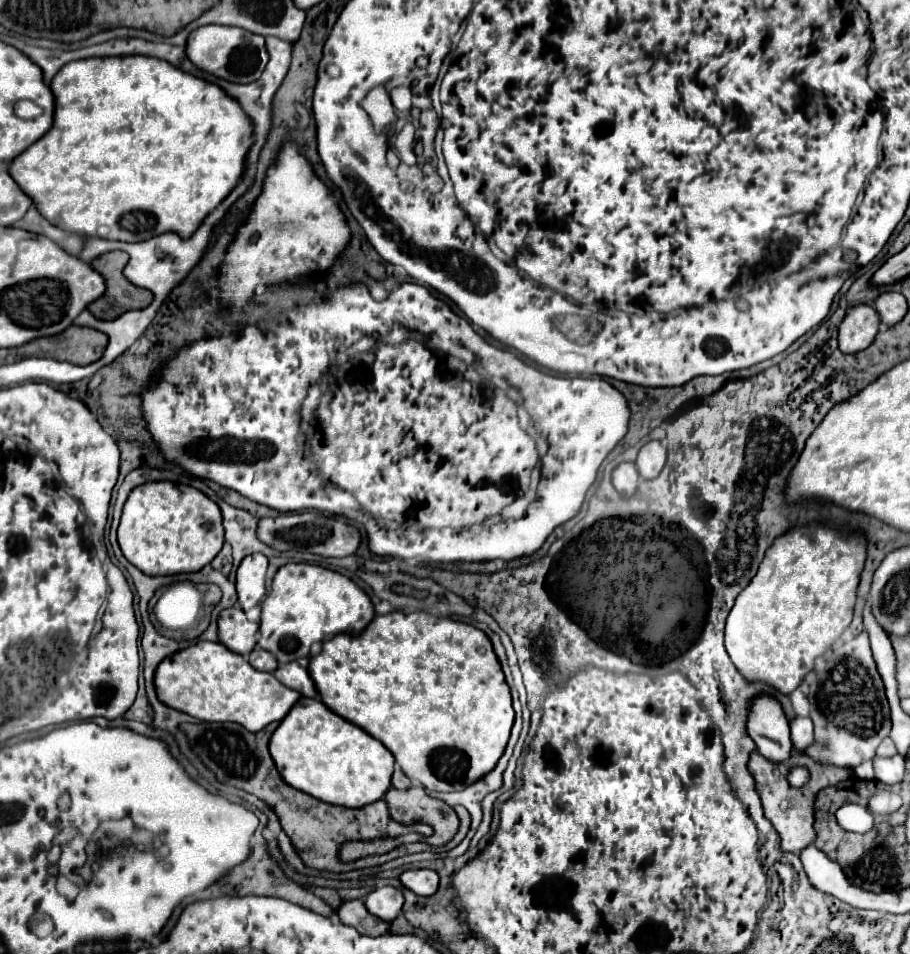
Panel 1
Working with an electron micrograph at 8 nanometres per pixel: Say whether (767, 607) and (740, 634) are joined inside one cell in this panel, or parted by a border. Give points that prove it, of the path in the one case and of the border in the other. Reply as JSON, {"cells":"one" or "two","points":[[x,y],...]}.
{"cells":"one","points":[[748,613]]}

